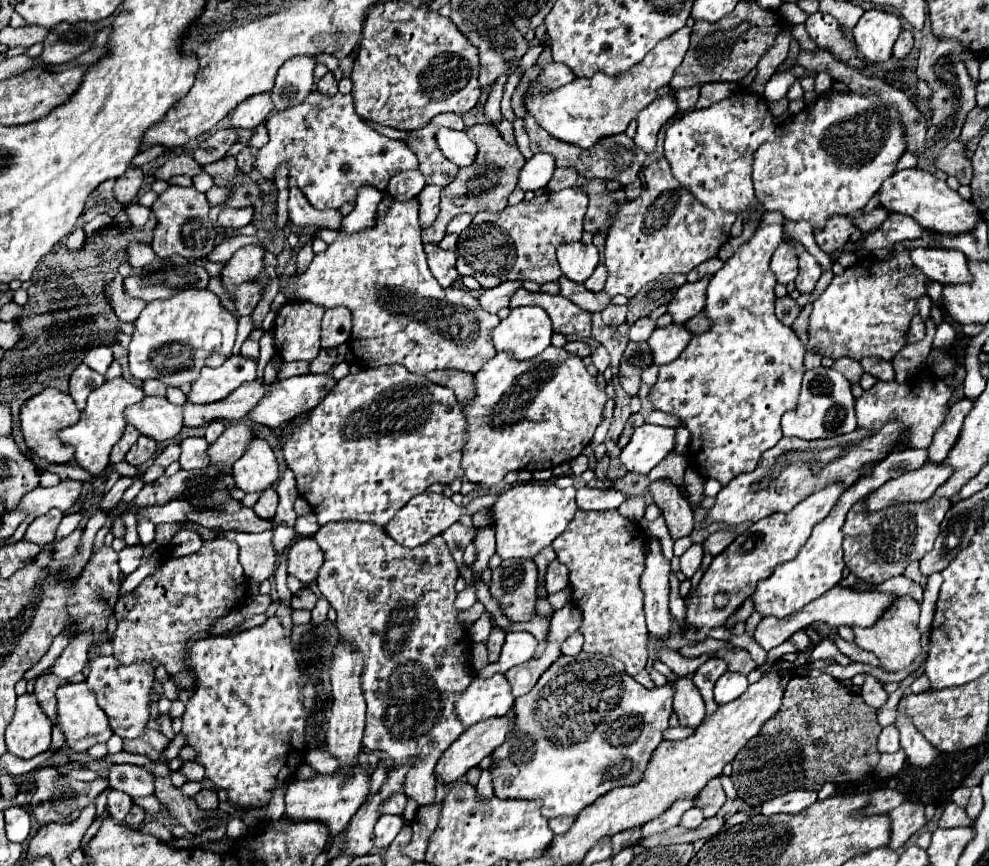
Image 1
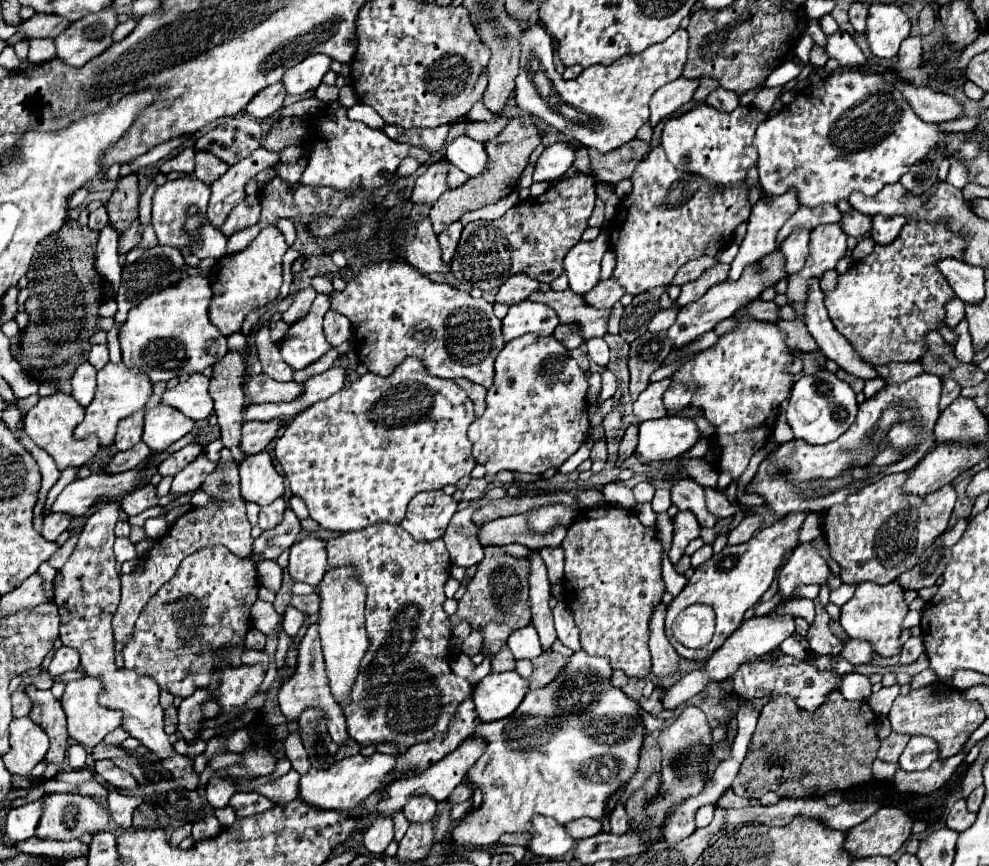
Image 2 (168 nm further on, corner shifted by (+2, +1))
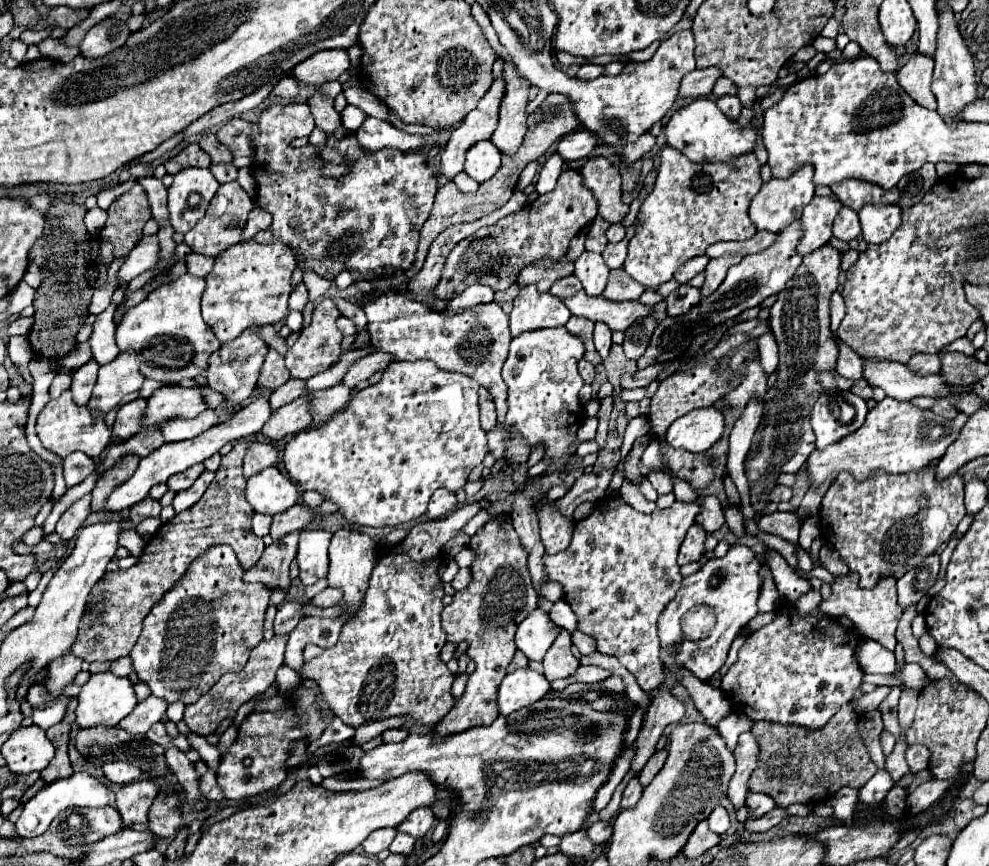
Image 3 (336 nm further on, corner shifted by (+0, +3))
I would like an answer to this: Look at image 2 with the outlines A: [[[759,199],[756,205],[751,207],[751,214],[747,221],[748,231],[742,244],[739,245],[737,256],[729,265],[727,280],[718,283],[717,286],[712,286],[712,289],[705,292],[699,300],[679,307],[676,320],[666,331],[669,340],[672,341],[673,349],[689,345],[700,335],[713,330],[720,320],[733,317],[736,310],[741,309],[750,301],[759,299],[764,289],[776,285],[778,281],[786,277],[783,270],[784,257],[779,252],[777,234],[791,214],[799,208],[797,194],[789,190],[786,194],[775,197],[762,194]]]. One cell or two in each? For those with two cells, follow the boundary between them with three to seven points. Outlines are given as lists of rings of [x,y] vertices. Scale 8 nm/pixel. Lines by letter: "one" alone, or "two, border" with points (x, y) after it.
A: two, border (778, 251), (770, 253), (756, 265), (749, 266), (737, 279), (727, 280)

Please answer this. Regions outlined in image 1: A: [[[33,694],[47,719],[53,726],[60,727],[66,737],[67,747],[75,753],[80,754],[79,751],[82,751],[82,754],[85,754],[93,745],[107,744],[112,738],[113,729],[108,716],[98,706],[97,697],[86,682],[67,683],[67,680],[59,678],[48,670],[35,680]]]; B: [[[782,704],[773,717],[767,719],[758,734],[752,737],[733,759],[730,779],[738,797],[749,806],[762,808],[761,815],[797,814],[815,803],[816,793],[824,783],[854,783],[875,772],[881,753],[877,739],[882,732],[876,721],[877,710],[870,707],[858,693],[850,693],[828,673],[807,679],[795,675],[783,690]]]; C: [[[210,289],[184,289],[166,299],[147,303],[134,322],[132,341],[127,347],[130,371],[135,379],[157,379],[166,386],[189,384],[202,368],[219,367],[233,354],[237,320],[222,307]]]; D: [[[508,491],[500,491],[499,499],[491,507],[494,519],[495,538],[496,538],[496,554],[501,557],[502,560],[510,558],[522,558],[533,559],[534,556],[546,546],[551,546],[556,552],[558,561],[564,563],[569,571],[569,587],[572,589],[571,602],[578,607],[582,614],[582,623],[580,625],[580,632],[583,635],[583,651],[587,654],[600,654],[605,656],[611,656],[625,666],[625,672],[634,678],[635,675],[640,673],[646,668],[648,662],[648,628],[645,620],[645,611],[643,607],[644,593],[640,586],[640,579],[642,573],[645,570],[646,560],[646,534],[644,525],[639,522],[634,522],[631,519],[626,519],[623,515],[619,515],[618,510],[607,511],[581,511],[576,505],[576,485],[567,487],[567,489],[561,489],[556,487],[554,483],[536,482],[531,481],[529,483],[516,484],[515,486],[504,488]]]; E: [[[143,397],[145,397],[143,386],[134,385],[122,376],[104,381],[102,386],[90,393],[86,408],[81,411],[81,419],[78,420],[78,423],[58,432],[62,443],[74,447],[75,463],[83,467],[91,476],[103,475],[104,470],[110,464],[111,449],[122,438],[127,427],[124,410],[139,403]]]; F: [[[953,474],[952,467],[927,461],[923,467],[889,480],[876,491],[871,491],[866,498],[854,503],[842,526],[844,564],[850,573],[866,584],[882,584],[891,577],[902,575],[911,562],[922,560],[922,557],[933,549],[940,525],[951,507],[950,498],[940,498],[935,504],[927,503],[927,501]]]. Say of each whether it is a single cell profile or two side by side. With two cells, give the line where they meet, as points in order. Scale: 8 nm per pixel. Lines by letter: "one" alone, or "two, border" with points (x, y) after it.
A: two, border (67, 683), (60, 686), (54, 693), (57, 724)
B: two, border (816, 792), (806, 789), (789, 790), (767, 799), (761, 806)
C: one
D: two, border (579, 510), (565, 528), (551, 545)
E: one
F: two, border (865, 498), (865, 507), (870, 512), (896, 502), (926, 501)

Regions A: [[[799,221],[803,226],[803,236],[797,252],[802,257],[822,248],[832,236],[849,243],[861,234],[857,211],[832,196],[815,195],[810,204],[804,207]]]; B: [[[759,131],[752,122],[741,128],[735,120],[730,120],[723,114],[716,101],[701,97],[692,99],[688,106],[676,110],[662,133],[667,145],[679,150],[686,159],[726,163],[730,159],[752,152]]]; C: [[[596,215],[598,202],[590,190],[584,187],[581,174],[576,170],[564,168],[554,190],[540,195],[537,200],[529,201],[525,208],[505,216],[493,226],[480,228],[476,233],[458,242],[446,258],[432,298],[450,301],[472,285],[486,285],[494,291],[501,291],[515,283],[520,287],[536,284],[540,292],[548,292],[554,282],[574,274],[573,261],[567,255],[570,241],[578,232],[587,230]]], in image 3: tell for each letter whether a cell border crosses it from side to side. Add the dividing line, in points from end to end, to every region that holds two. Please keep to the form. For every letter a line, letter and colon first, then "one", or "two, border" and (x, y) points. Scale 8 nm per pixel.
A: two, border (843, 205), (831, 225), (833, 235)
B: one
C: two, border (566, 255), (564, 254), (556, 260), (546, 257), (529, 263), (517, 275), (517, 282)

